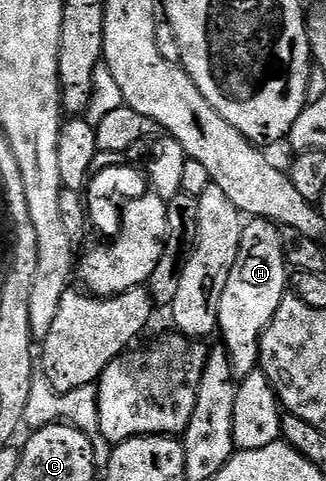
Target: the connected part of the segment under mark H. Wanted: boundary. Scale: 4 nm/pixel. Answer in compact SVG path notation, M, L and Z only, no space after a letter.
M258 217L245 221L236 267L232 270L232 278L226 280L226 292L222 292L222 304L218 308L218 334L219 337L224 337L222 345L228 352L233 378L239 380L250 376L250 372L254 372L259 367L260 337L264 335L270 320L274 320L274 312L278 312L278 304L282 304L289 286L290 267L284 259L284 236L277 223Z

